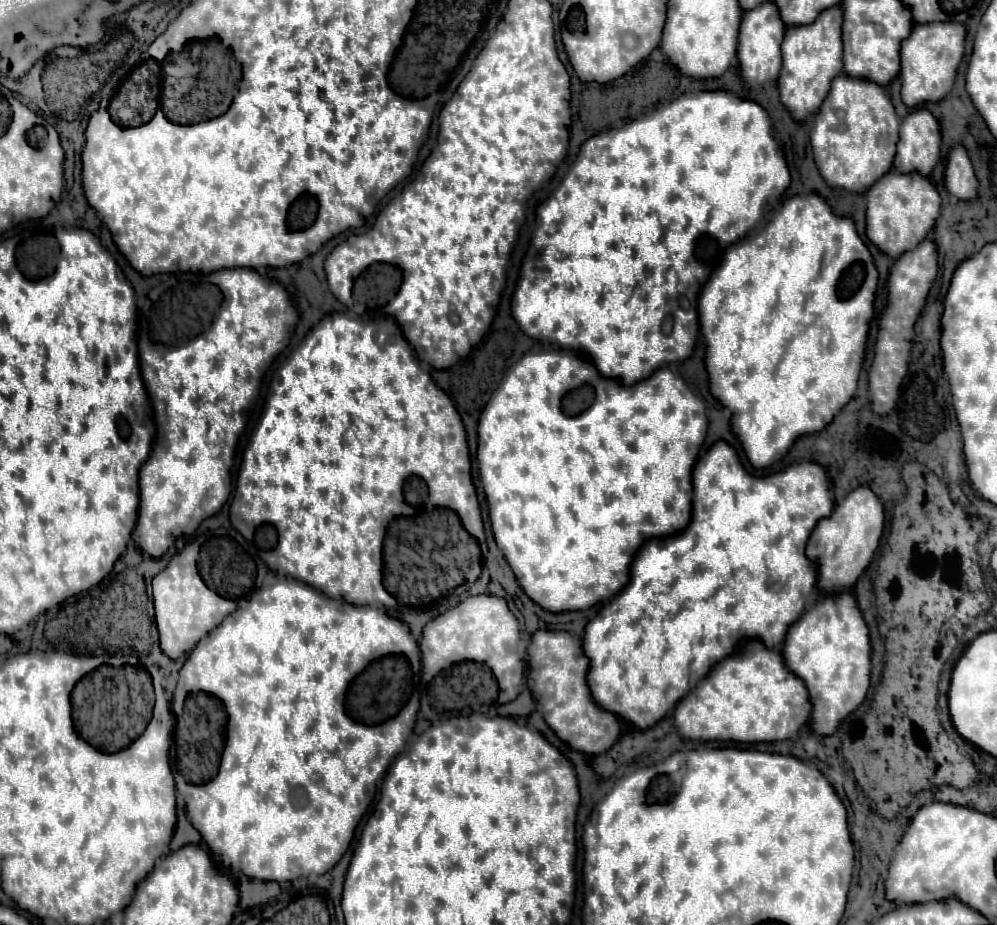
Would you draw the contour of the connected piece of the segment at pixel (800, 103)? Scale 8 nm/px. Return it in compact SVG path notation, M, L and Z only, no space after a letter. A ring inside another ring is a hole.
M840 5L822 11L822 15L804 27L792 27L784 35L782 43L782 71L778 79L780 101L790 111L794 121L806 121L818 111L818 105L826 99L830 85L838 73L842 73L842 9Z

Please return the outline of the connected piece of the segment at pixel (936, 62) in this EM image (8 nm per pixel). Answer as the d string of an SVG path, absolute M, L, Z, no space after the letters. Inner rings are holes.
M930 23L916 25L900 49L900 79L902 79L902 103L906 107L918 107L922 103L936 103L950 93L956 69L964 57L966 29L960 23Z

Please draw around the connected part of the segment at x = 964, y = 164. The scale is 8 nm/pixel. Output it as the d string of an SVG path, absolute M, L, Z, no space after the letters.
M954 147L950 151L946 171L944 171L946 189L960 201L972 201L978 195L978 179L974 175L972 163L964 147Z

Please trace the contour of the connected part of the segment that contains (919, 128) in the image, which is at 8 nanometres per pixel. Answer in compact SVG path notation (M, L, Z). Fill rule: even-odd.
M926 109L910 113L900 125L900 141L894 157L894 171L922 173L928 177L940 157L938 121Z

